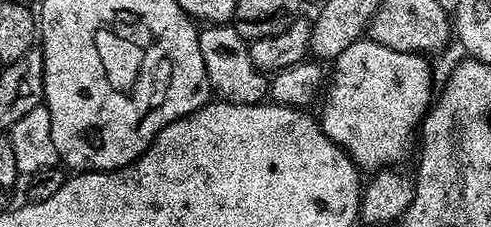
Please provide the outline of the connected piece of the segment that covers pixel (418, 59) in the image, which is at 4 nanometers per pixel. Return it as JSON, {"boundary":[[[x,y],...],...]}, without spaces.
{"boundary":[[[369,38],[356,40],[334,60],[324,109],[318,112],[320,129],[352,157],[357,168],[379,170],[403,158],[412,131],[417,131],[434,100],[432,68],[424,60],[419,52],[402,53]]]}

